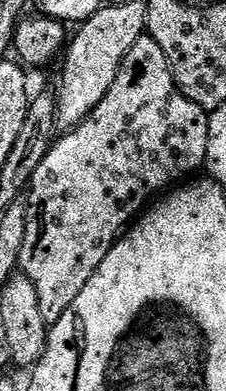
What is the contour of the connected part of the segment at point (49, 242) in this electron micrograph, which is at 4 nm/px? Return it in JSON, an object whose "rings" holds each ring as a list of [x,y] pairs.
{"rings":[[[143,34],[136,42],[136,46],[132,46],[132,50],[128,50],[128,54],[120,66],[120,74],[116,74],[116,82],[112,82],[112,90],[108,90],[108,94],[104,94],[100,106],[96,106],[96,110],[92,110],[92,114],[88,114],[88,118],[84,118],[84,122],[80,122],[80,126],[69,129],[65,134],[59,135],[55,139],[54,145],[50,147],[48,154],[44,158],[44,162],[40,162],[40,166],[36,166],[36,174],[32,174],[30,179],[28,195],[24,200],[26,217],[28,218],[28,230],[24,230],[24,246],[20,250],[18,266],[21,275],[27,276],[32,282],[32,286],[36,286],[36,294],[40,297],[40,314],[44,314],[44,322],[48,326],[53,326],[62,317],[64,310],[68,310],[68,306],[72,306],[72,302],[76,302],[76,297],[80,294],[80,290],[84,290],[84,286],[88,286],[88,278],[92,278],[92,274],[96,274],[100,262],[104,262],[108,250],[112,250],[114,241],[127,231],[131,221],[159,193],[177,185],[179,182],[185,181],[187,178],[193,177],[195,175],[193,172],[205,165],[206,155],[208,154],[209,129],[210,113],[203,110],[200,106],[196,106],[196,102],[188,99],[178,88],[164,50],[160,50],[160,46],[156,46],[156,42],[149,34]]]}

